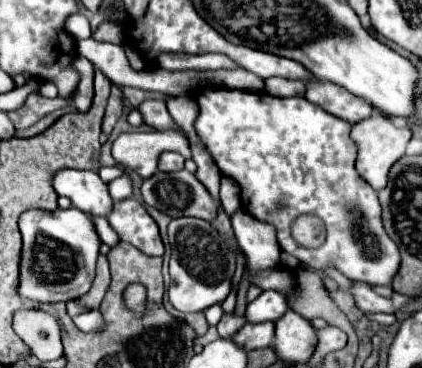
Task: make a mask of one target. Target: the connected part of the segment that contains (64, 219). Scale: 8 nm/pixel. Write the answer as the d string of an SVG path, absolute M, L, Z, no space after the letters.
M78 208L68 210L26 210L18 220L22 234L20 284L18 296L42 304L68 302L80 298L80 286L86 286L86 274L94 274L100 252L100 238L90 216Z

